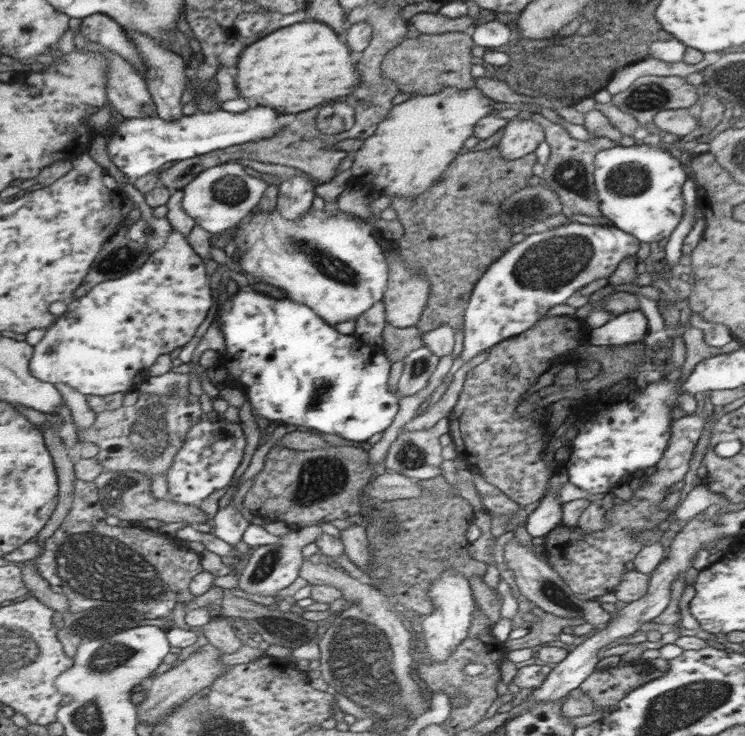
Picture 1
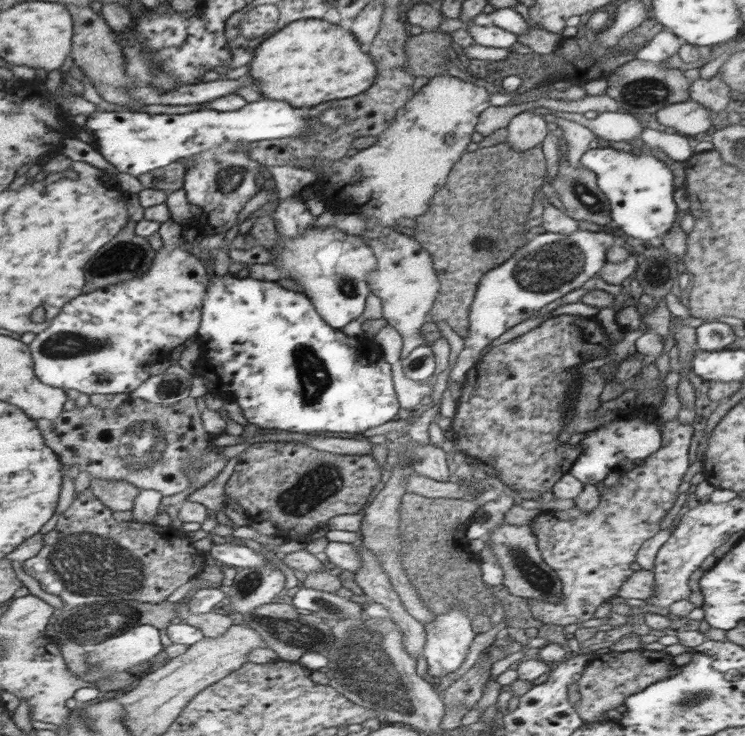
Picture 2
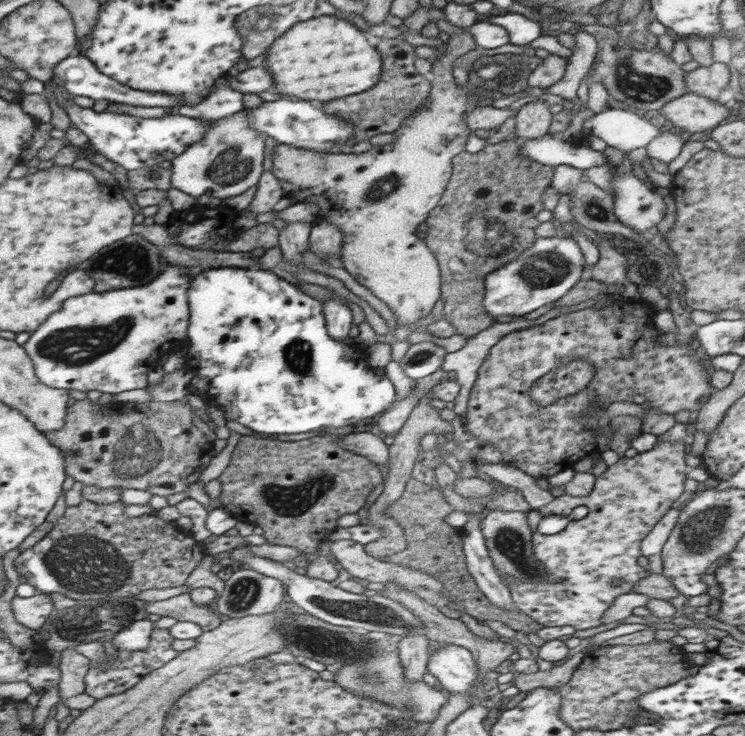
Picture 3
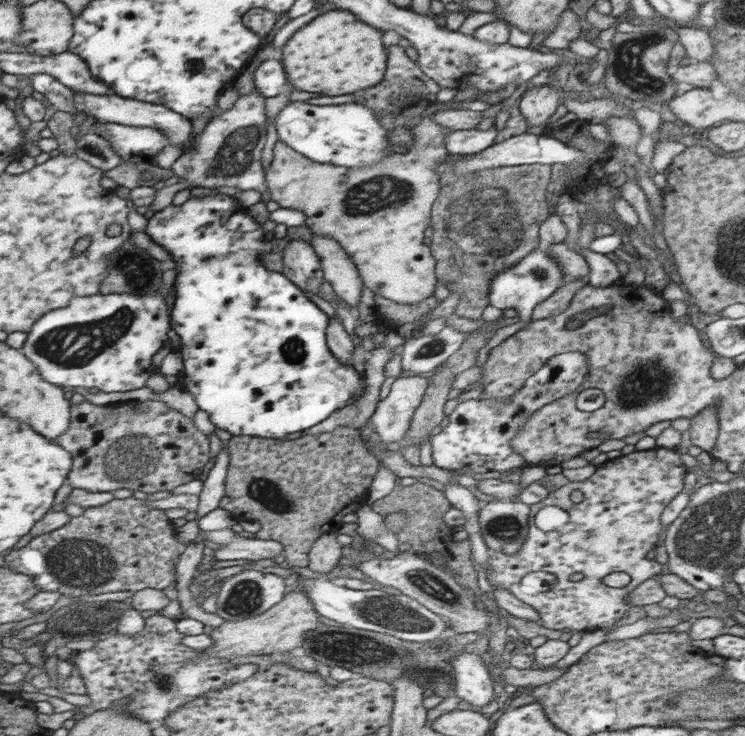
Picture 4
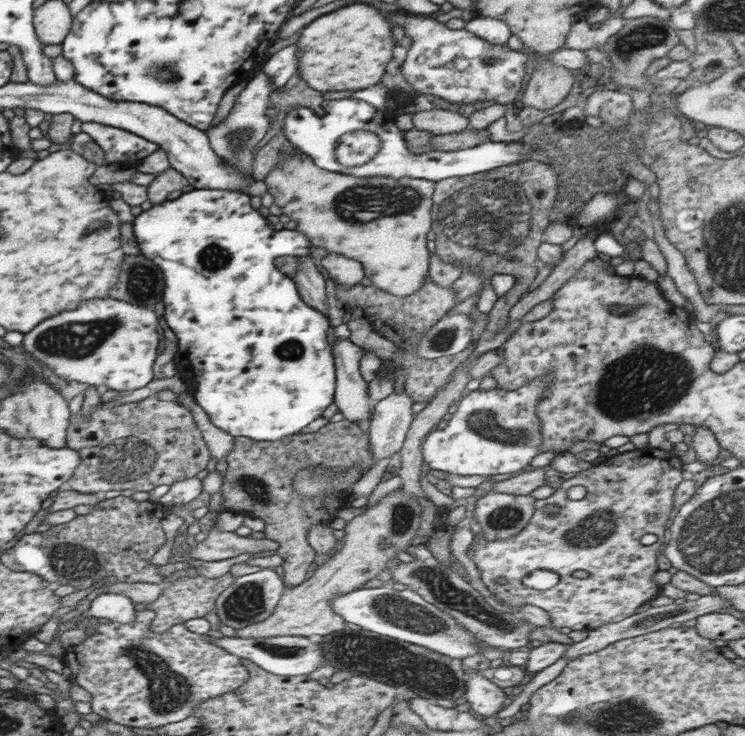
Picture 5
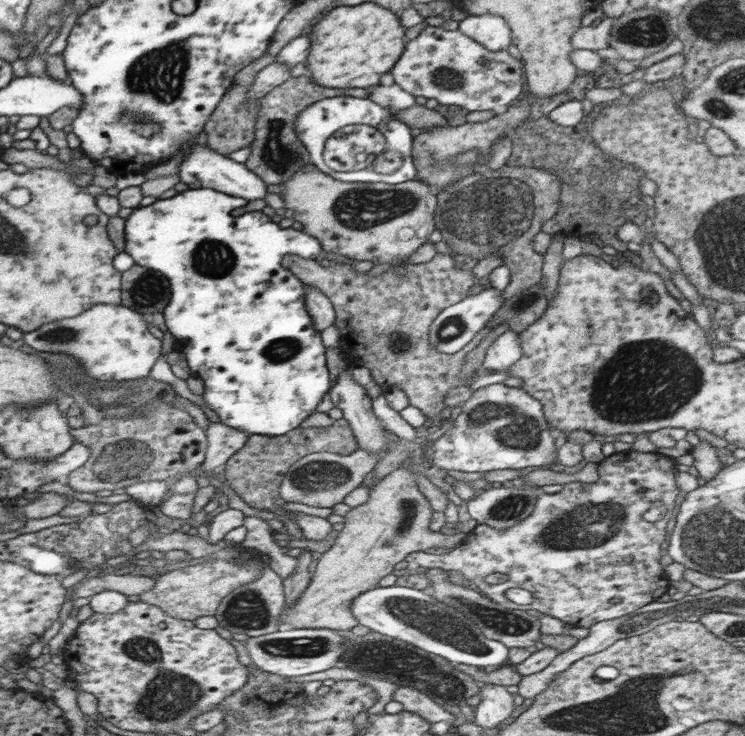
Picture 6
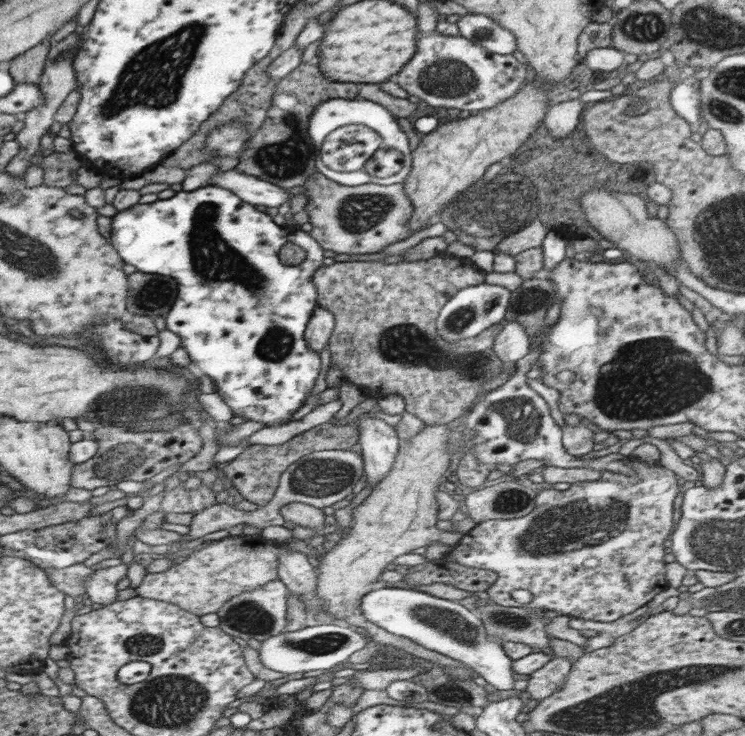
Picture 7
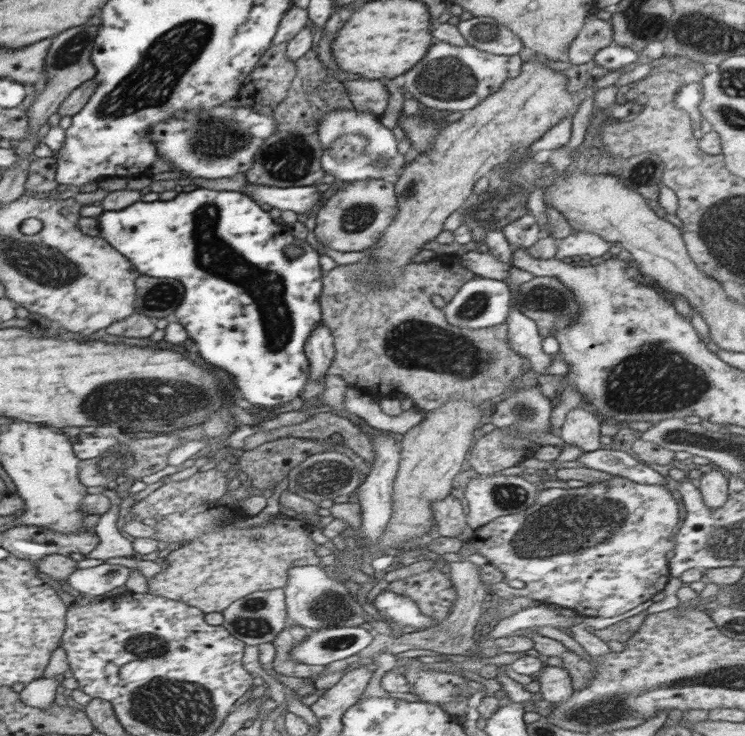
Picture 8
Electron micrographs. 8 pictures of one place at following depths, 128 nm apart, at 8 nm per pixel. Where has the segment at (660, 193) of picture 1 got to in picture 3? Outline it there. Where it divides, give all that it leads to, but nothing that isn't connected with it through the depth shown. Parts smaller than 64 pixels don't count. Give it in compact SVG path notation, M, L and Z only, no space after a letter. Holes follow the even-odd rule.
M547 133L540 138L526 138L521 141L521 146L522 157L528 156L536 162L552 167L568 165L585 171L594 166L611 165L602 151L593 150L588 143L576 146L561 141L560 135L551 137ZM611 165L611 186L614 188L614 215L618 221L640 234L657 227L664 220L666 204L662 196L656 192L654 183L647 178L638 178L633 171L618 175L616 167Z

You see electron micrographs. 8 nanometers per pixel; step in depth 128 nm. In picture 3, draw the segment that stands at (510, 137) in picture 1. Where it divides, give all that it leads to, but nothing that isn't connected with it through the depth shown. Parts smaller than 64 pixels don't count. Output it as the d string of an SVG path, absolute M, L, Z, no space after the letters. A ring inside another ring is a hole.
M532 101L527 103L520 110L517 110L515 114L515 138L522 141L527 138L540 138L549 132L549 126L551 125L554 114L550 112L550 105L543 101Z

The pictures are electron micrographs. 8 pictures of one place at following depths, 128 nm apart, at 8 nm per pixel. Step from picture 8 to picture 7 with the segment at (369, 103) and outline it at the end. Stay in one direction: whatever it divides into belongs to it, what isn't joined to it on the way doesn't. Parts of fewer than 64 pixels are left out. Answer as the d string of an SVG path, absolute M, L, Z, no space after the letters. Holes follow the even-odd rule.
M358 84L358 98L366 99L381 104L397 118L408 118L408 116L421 116L416 103L412 103L405 98L394 97L380 89L378 84Z

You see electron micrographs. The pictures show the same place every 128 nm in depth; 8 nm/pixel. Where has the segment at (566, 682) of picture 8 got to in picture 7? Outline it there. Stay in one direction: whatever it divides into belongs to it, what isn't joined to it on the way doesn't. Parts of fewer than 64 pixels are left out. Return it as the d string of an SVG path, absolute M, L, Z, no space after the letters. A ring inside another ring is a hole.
M555 657L548 661L542 668L528 676L526 692L532 699L542 701L544 698L556 694L568 678L571 662L566 657Z

